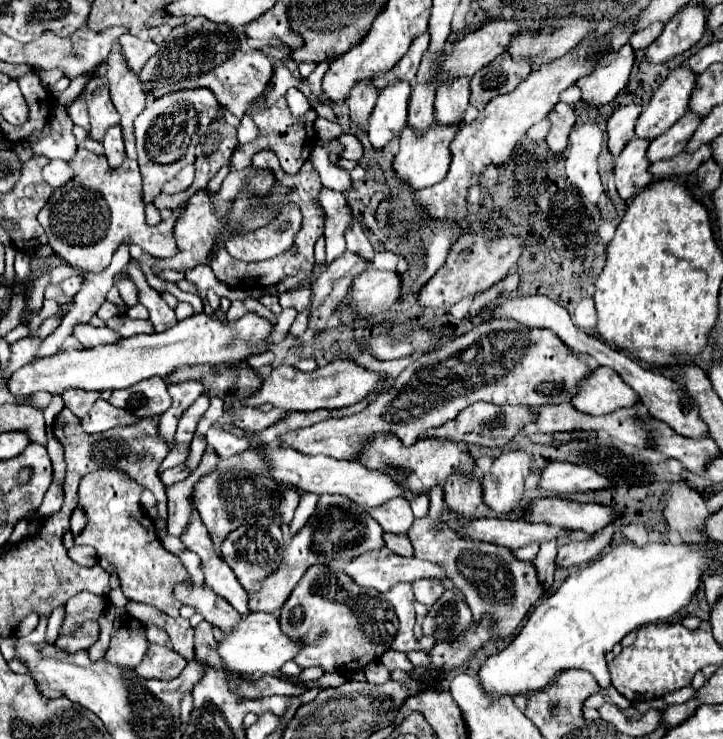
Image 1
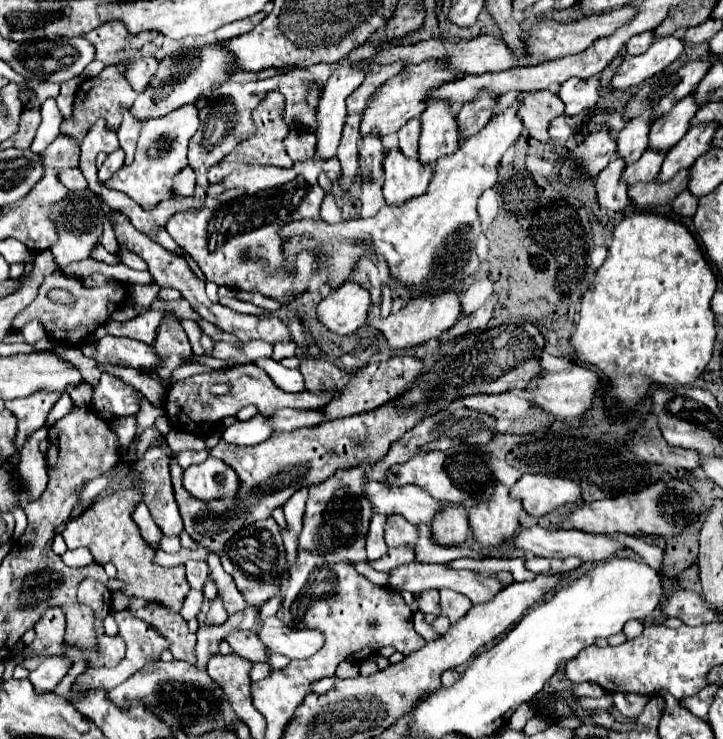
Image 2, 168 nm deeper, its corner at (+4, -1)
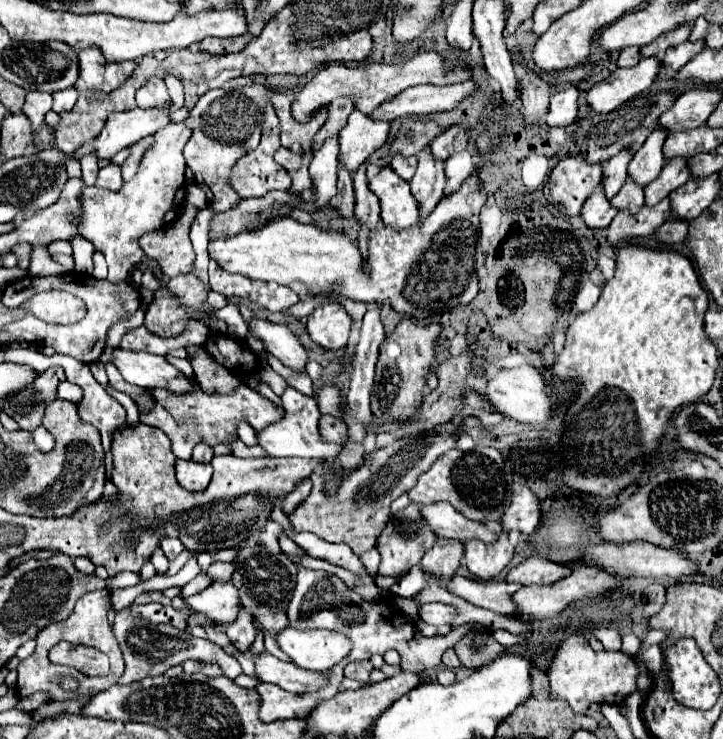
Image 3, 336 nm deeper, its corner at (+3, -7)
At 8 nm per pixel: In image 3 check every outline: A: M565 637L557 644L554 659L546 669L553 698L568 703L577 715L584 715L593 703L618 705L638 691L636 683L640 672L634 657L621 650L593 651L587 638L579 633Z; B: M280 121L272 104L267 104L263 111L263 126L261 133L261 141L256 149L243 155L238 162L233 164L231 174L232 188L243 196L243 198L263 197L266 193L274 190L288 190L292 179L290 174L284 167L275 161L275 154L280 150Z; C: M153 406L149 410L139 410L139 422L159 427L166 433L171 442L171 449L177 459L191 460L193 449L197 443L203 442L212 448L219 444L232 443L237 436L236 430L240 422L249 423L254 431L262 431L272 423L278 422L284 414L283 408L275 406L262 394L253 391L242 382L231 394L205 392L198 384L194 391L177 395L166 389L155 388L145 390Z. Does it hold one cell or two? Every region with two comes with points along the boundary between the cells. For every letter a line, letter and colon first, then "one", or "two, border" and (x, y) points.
A: one
B: one
C: one

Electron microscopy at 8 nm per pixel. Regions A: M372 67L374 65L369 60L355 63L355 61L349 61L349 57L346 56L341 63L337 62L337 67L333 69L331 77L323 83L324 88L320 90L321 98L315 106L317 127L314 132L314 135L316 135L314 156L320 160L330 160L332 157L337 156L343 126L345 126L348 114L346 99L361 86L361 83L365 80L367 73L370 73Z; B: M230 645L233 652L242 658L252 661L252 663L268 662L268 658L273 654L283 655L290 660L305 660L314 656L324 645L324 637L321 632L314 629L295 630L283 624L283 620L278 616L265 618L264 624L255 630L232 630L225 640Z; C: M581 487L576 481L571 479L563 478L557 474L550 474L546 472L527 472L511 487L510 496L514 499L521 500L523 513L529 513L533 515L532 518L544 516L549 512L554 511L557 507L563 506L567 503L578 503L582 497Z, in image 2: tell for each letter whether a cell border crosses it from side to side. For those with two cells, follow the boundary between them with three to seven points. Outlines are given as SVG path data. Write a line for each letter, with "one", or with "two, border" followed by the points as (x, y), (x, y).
A: one
B: two, border (255, 630), (257, 638), (269, 656)
C: one

